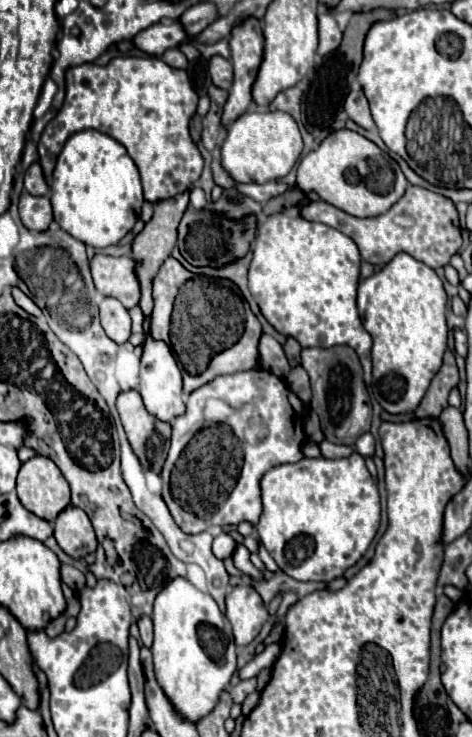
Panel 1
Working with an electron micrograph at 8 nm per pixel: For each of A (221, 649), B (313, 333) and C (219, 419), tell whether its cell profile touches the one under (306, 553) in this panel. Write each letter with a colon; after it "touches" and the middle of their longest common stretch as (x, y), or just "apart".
A: apart
B: apart
C: touches (260, 485)

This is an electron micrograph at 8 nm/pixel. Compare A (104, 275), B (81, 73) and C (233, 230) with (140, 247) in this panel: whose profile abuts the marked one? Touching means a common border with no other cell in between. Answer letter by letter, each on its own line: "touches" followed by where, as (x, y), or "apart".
A: touches (136, 277)
B: touches (172, 197)
C: touches (178, 224)

